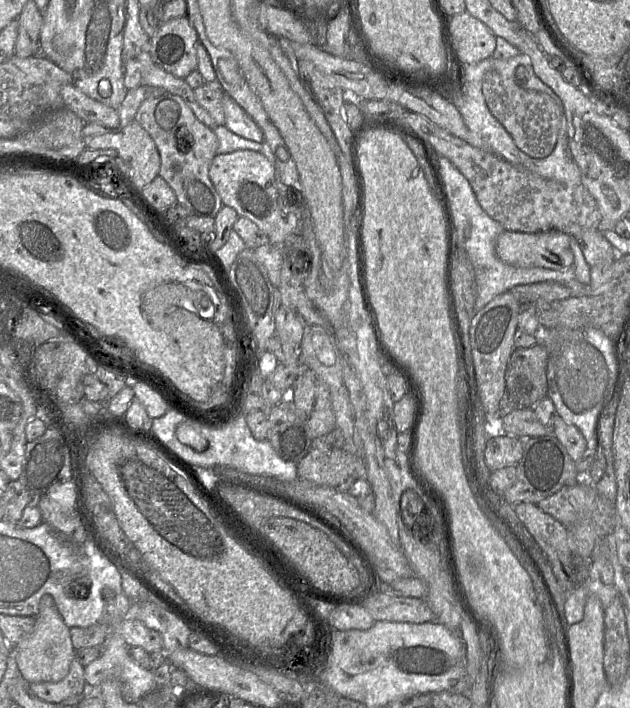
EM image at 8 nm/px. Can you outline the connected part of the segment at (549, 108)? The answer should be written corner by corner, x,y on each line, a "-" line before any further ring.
496,71
484,75
482,92
492,115
512,136
517,147
533,158
545,158
554,149
560,129
560,108
546,93
520,87
514,79
503,77

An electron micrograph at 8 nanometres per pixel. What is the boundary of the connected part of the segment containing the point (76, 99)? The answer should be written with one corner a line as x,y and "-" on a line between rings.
73,84
61,89
64,108
71,110
84,123
95,123
106,128
118,128
120,121
117,110
91,99

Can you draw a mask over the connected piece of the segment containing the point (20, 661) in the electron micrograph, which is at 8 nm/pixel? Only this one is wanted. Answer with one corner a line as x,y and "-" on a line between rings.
44,595
39,603
33,631
12,649
18,668
29,683
58,682
69,672
76,657
72,645
70,628
66,626
50,595

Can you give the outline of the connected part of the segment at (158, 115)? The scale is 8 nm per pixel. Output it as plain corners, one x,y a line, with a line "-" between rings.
171,93
145,99
135,121
147,131
160,156
159,174
175,193
177,203
196,216
215,218
223,204
209,178
209,167
216,156
218,139
201,123
182,98

